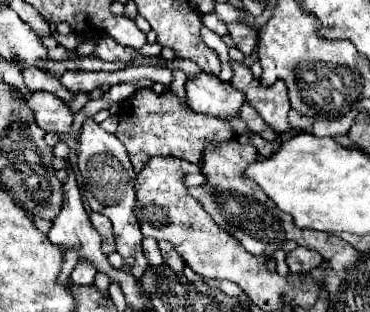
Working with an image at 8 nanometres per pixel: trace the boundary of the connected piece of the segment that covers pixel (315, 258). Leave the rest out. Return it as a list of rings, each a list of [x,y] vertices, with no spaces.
[[[298,246],[292,252],[288,252],[286,264],[288,264],[290,272],[308,274],[308,272],[312,272],[314,268],[318,268],[322,264],[322,256],[318,252],[314,252],[314,250],[308,250],[308,248]]]

